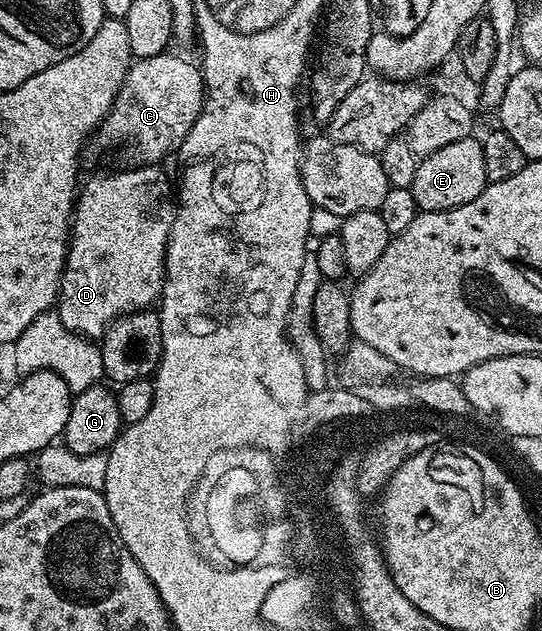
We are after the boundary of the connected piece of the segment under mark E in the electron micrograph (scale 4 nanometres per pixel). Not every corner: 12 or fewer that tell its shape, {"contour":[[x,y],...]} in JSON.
{"contour":[[483,142],[423,156],[412,192],[420,211],[466,205],[488,186]]}

